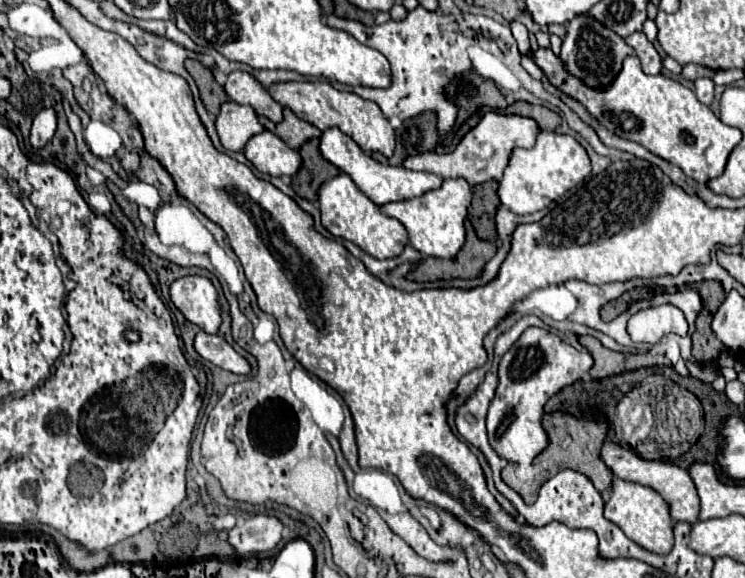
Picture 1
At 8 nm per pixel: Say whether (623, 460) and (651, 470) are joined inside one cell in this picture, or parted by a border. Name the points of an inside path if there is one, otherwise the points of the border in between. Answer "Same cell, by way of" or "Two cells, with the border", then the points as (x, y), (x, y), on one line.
Same cell, by way of (638, 464)

